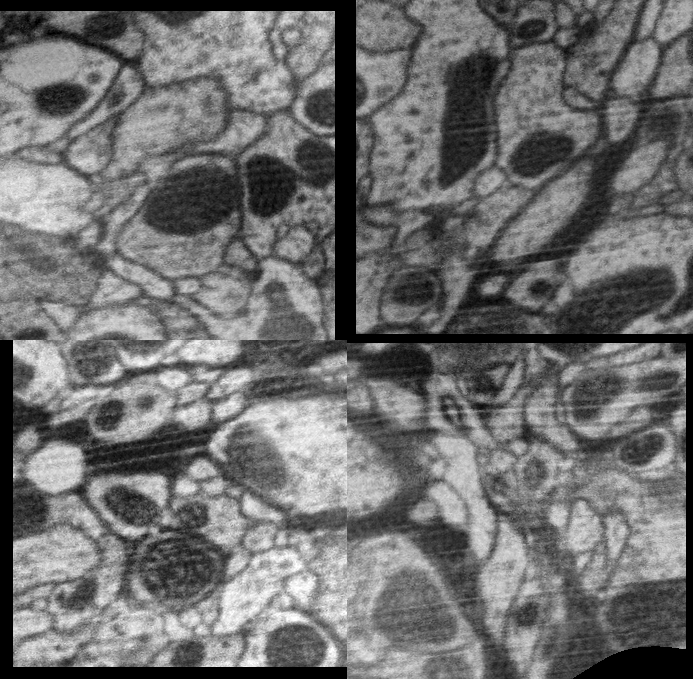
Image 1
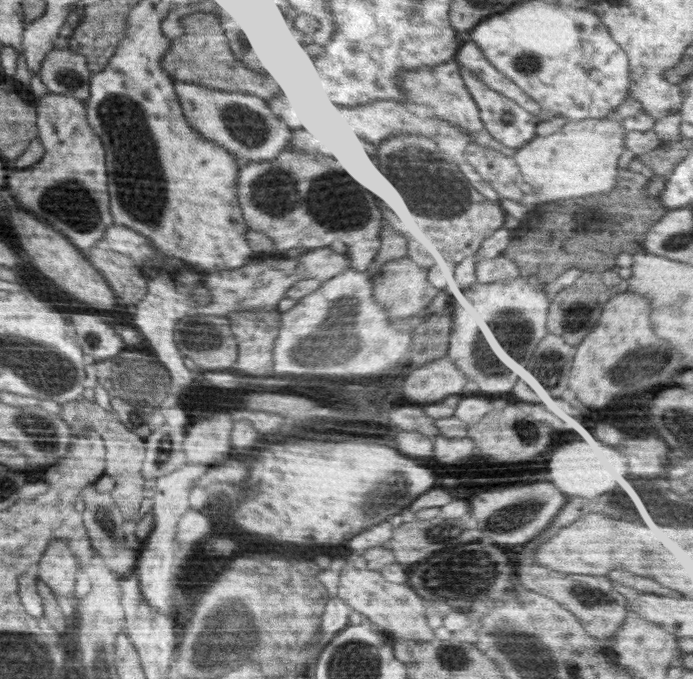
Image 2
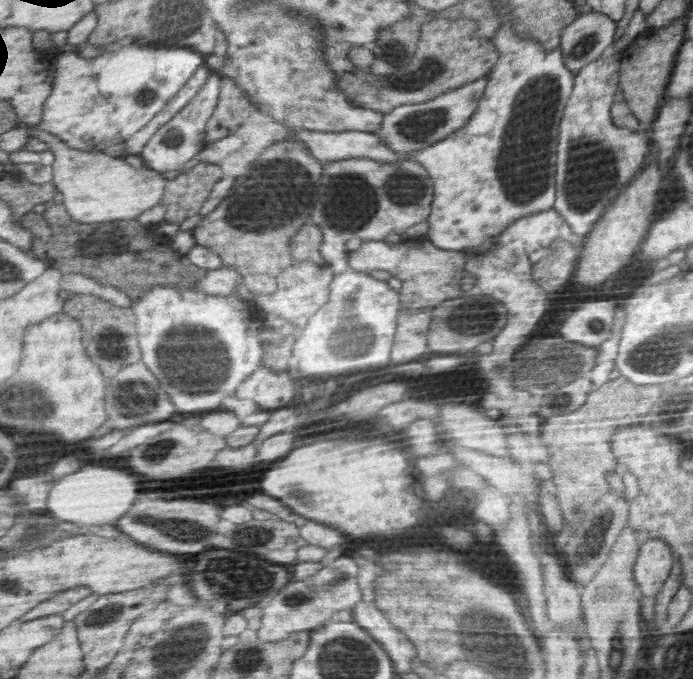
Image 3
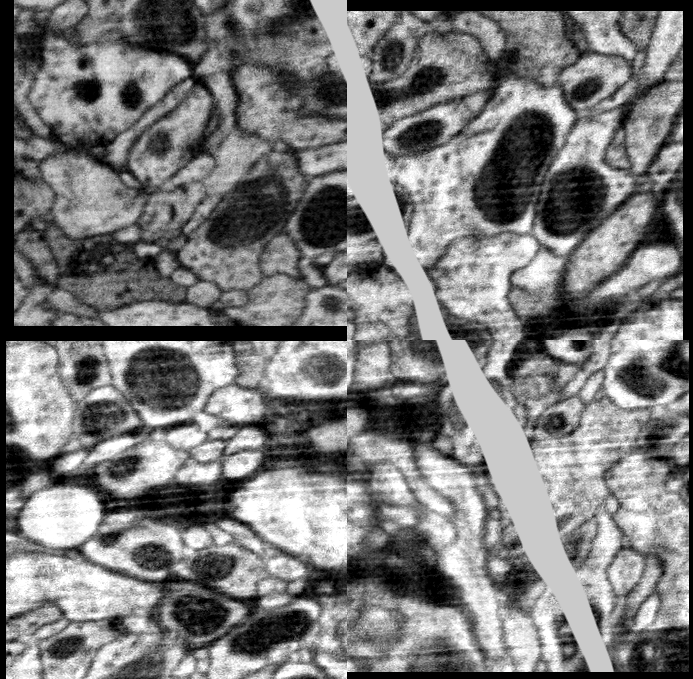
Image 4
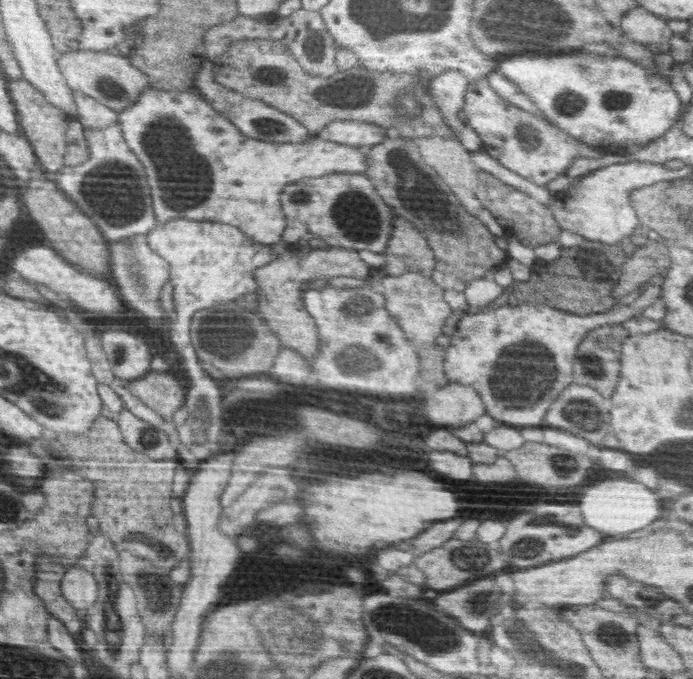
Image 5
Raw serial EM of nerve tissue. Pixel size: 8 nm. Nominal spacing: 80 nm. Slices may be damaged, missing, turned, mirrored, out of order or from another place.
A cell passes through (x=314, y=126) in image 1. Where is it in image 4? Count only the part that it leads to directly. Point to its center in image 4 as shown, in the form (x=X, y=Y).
(x=432, y=127)

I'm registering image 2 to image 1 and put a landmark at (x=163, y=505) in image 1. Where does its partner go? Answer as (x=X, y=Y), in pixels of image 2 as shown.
(x=479, y=522)

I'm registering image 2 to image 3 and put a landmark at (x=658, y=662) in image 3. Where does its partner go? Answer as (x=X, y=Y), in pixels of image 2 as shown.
(x=59, y=660)

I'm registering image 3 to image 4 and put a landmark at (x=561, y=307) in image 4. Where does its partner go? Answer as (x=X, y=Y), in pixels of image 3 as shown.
(x=583, y=282)

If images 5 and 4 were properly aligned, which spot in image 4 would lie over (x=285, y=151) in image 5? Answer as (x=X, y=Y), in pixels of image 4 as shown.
(x=414, y=157)

